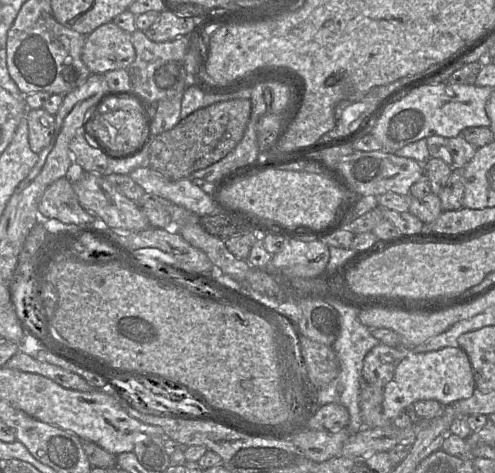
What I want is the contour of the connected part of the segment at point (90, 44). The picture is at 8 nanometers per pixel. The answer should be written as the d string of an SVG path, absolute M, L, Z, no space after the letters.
M112 21L102 24L86 36L82 61L91 74L127 69L135 59L131 34Z

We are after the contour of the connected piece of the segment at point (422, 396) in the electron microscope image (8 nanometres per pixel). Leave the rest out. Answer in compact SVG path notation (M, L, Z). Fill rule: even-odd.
M444 347L430 352L408 353L397 365L393 379L383 388L383 411L387 418L392 421L408 406L419 400L436 400L443 406L470 398L475 389L474 372L467 353L460 347Z

